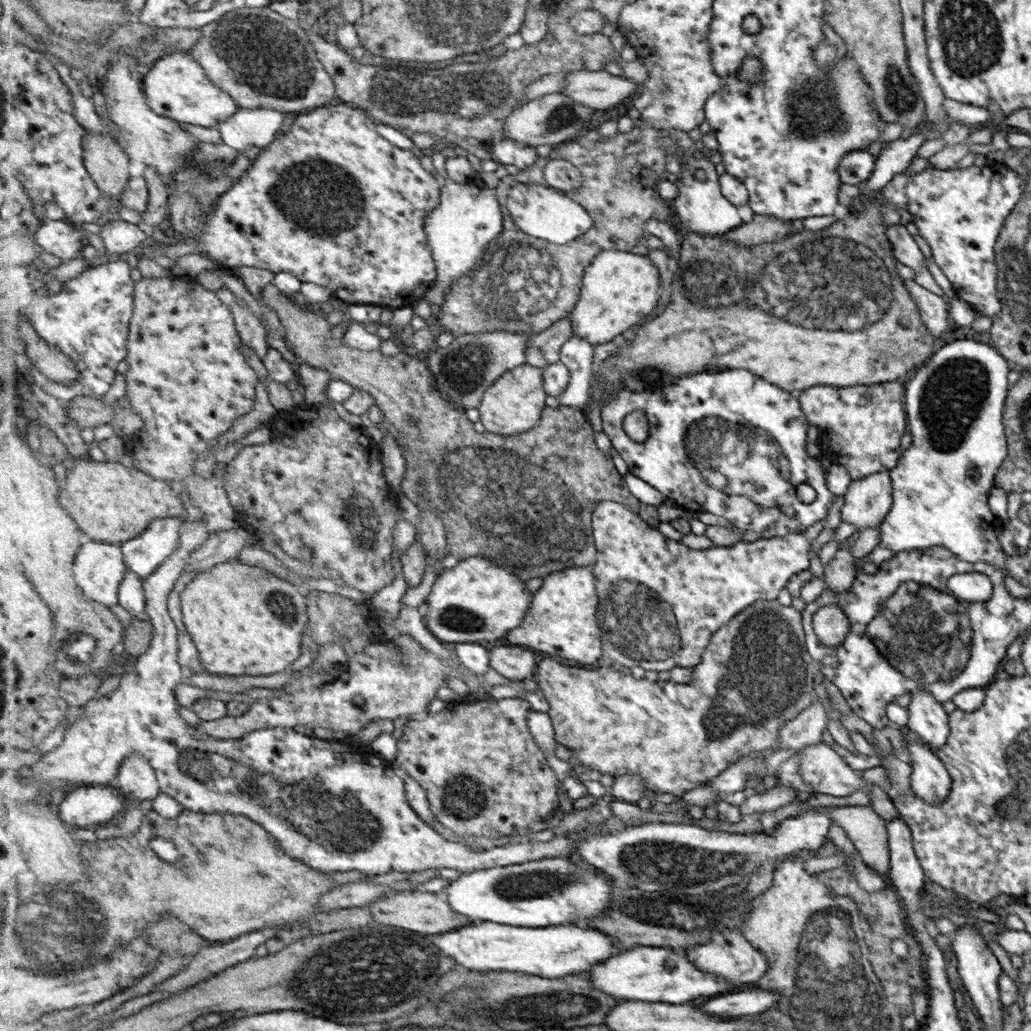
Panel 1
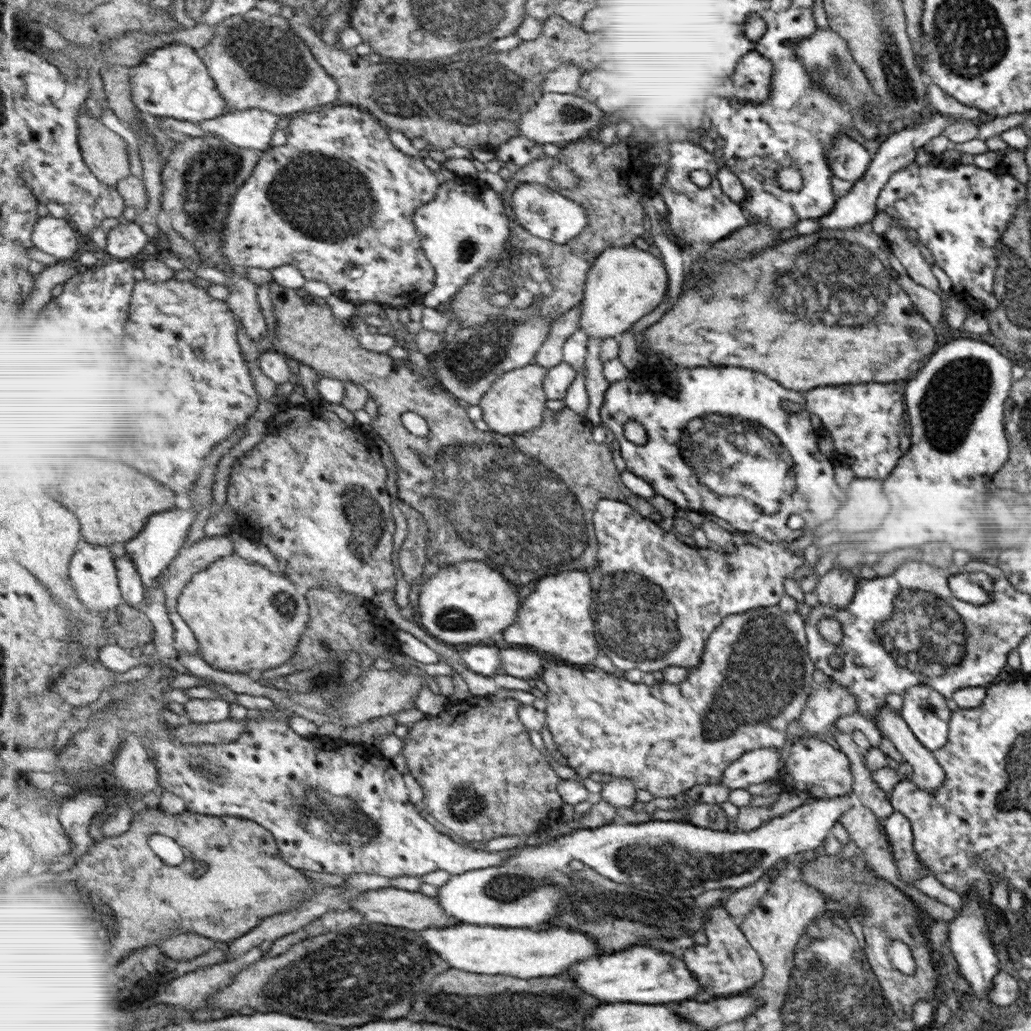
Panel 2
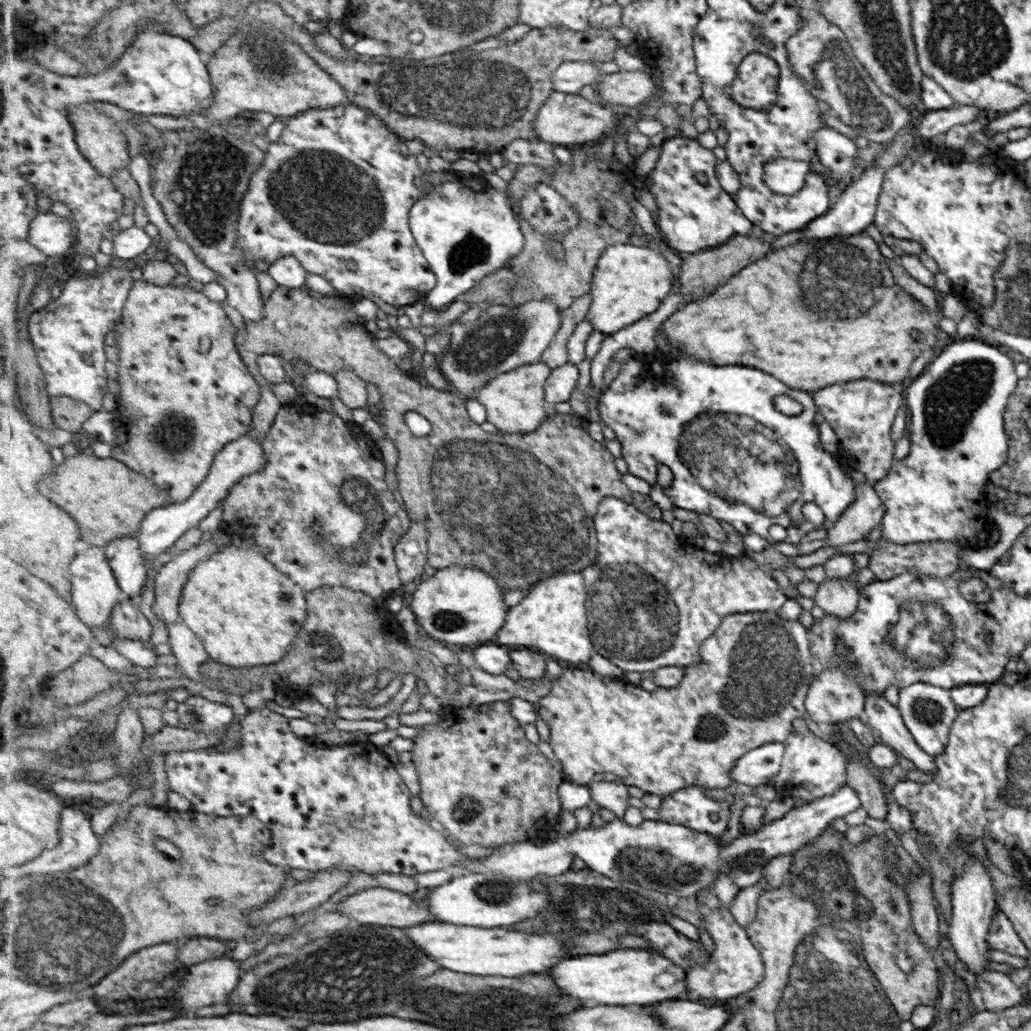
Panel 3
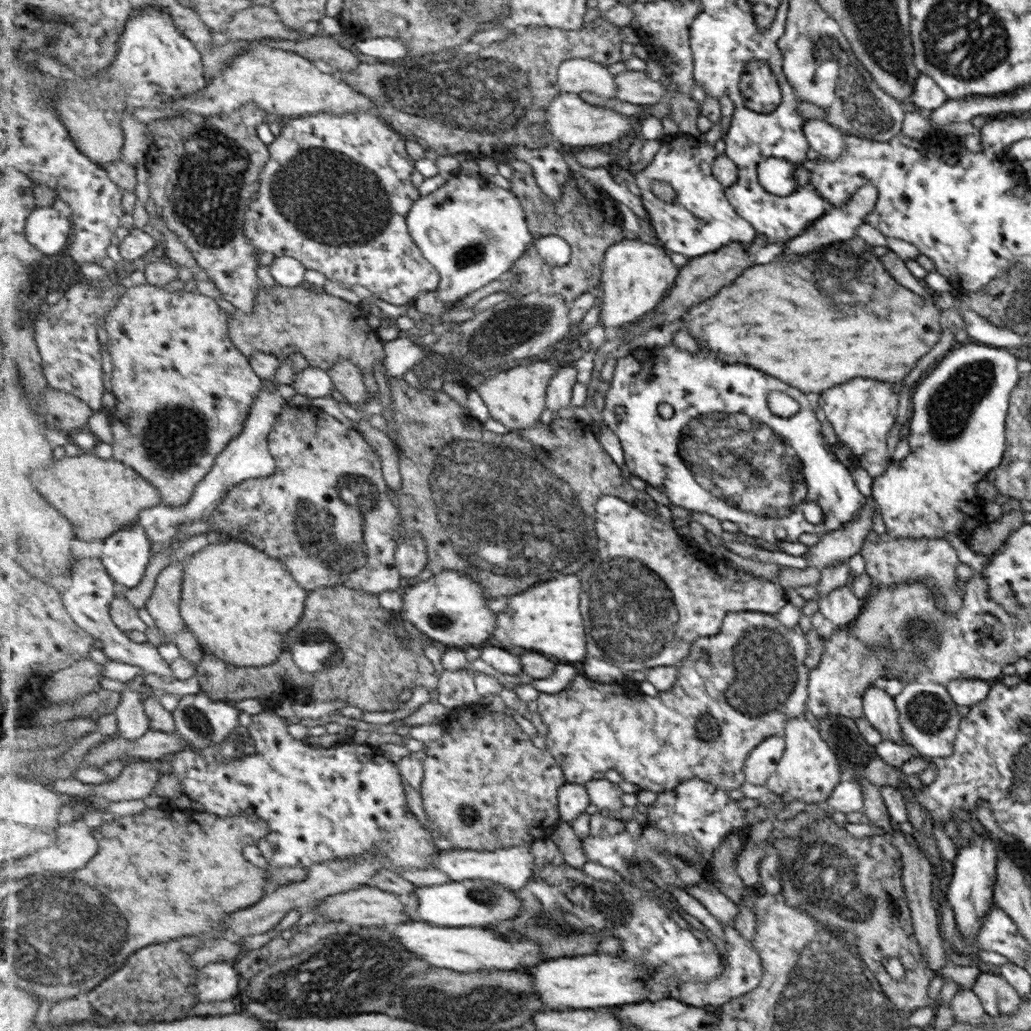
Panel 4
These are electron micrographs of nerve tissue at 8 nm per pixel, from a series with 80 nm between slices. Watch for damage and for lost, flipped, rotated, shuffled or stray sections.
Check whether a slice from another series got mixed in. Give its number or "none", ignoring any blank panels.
none

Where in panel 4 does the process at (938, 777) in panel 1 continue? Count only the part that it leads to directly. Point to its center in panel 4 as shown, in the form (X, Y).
(880, 710)

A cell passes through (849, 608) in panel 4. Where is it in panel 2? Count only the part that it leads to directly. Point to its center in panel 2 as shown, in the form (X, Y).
(837, 588)

